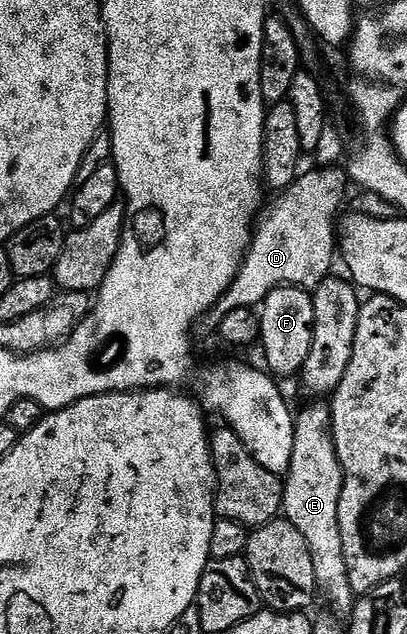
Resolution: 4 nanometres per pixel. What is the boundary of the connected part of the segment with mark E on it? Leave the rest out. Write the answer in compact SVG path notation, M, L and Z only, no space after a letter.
M314 402L311 408L300 411L294 418L294 441L292 442L292 462L288 466L284 477L284 491L282 494L282 512L285 519L292 522L292 526L296 526L296 530L300 530L300 534L304 534L304 542L308 542L308 554L312 554L312 566L316 570L316 582L318 583L318 592L327 600L329 611L333 612L339 618L349 617L351 610L354 609L356 594L352 590L352 582L348 582L348 562L344 558L344 538L340 538L340 494L344 486L344 478L342 477L342 467L338 461L336 454L336 446L334 445L334 435L330 433L330 405L326 402Z

